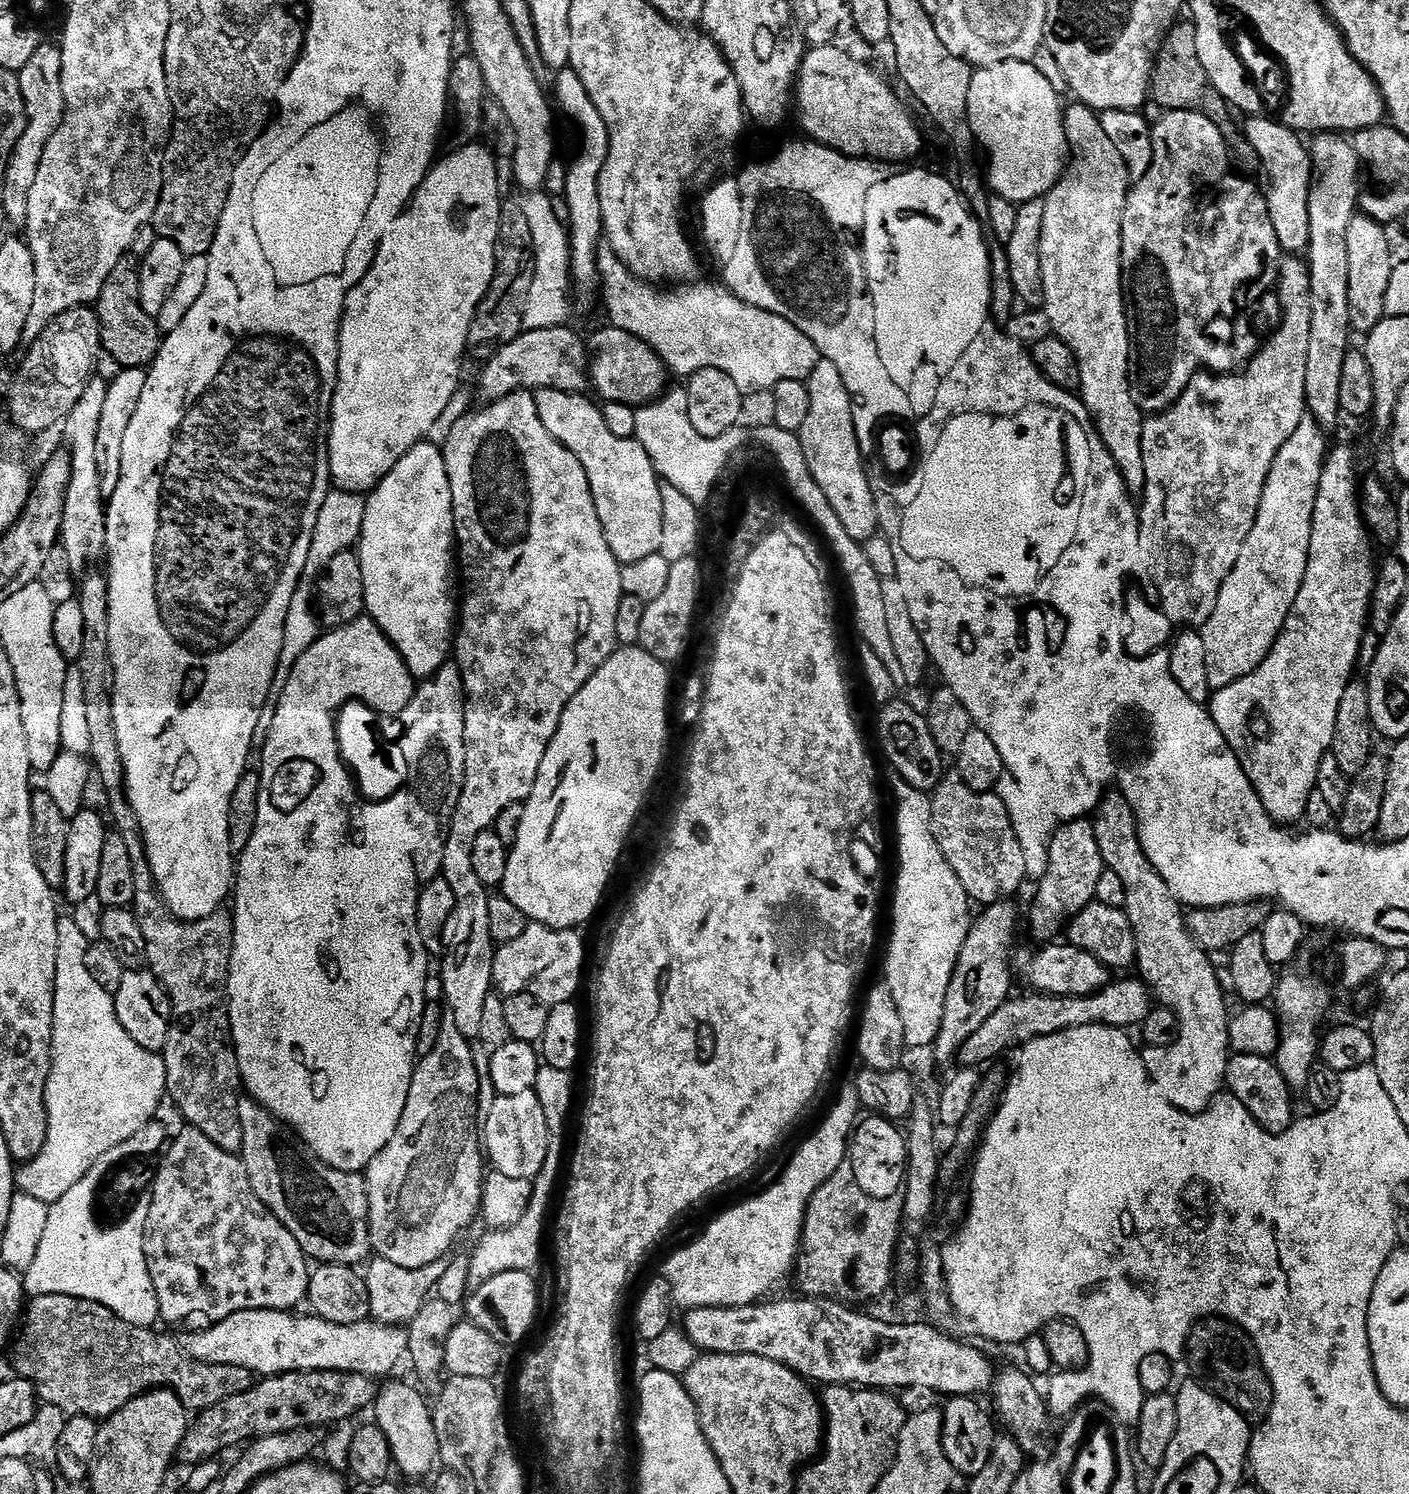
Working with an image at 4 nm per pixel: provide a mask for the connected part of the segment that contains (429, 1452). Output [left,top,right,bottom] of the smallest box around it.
[372,1381,439,1478]

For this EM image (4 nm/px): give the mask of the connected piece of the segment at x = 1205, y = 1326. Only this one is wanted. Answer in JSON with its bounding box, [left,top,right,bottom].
[1187,1318,1272,1422]

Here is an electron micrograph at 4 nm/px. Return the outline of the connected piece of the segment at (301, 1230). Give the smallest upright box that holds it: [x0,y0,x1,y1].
[236,1099,372,1265]

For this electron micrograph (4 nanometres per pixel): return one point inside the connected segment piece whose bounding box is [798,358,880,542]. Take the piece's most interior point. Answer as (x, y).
(829, 440)

